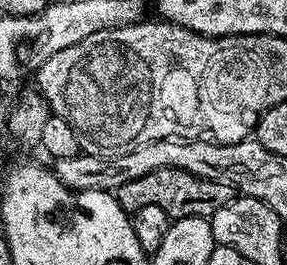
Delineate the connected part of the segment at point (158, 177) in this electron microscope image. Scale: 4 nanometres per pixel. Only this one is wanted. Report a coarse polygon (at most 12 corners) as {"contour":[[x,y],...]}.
{"contour":[[183,169],[124,183],[120,207],[161,207],[172,219],[209,219],[234,200],[234,186]]}

